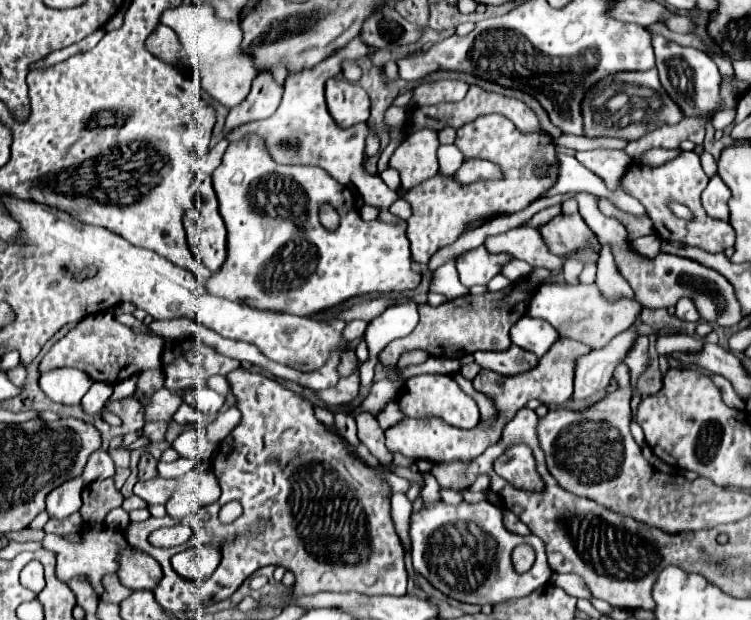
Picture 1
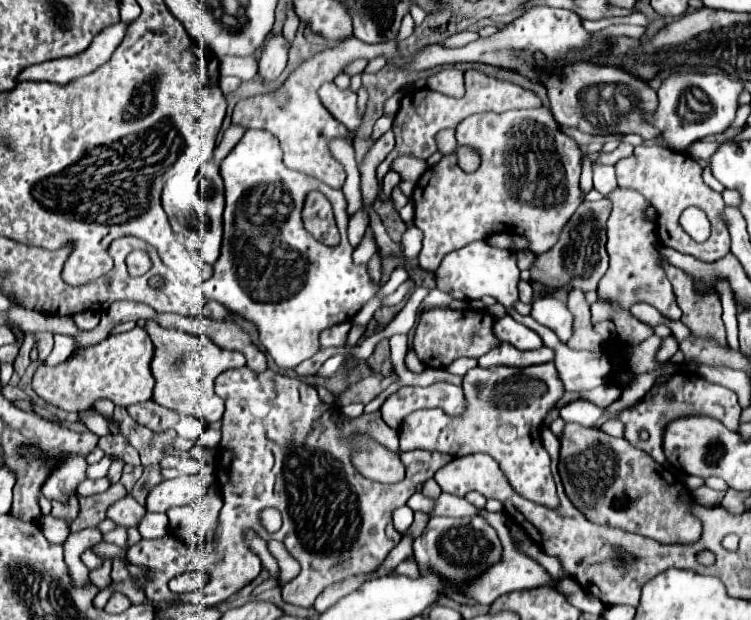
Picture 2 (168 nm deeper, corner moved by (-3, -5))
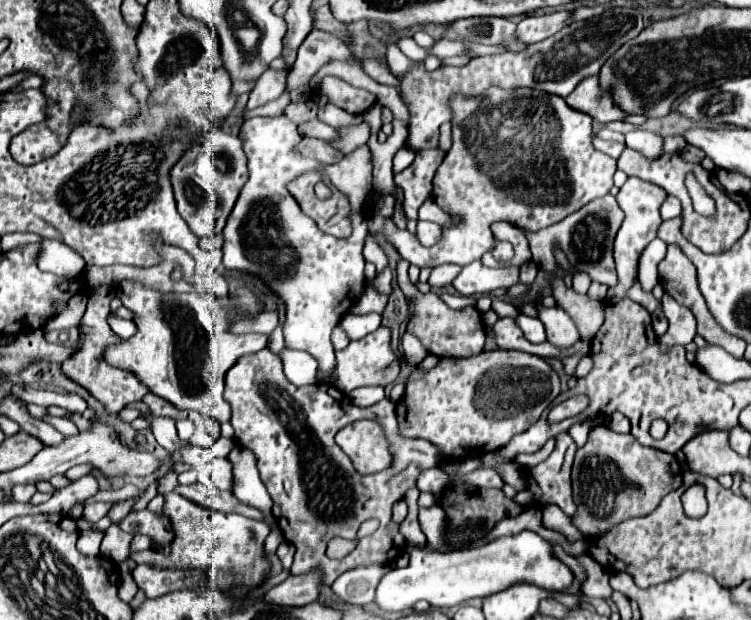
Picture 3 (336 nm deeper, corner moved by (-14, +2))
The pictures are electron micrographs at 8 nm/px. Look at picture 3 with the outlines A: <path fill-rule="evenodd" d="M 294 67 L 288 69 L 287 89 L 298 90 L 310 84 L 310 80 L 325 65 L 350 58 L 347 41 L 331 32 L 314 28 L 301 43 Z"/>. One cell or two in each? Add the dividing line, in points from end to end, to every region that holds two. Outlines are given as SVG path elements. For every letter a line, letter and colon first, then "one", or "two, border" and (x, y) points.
A: one

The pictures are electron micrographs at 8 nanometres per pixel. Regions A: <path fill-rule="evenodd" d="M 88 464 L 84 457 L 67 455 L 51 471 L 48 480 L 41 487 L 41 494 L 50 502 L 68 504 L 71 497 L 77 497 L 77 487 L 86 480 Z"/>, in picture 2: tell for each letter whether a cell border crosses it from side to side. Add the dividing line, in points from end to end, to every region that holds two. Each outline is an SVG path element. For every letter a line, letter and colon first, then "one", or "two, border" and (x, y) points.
A: one

